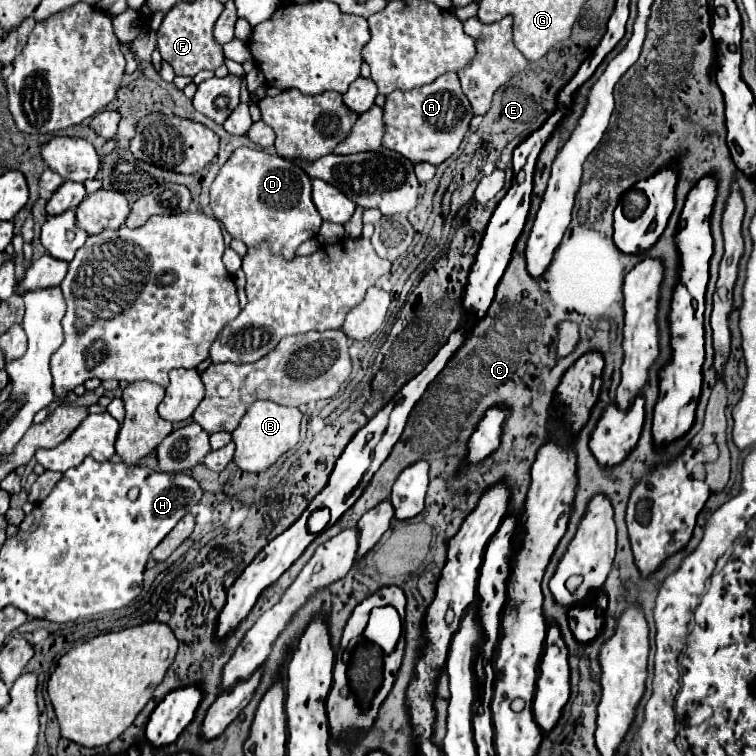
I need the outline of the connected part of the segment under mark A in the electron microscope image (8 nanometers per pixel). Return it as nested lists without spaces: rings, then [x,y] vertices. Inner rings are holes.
[[[446,72],[432,84],[424,84],[408,92],[396,90],[386,96],[382,146],[402,154],[414,164],[430,162],[438,166],[460,148],[472,116],[472,106],[460,88],[458,76],[454,72]]]

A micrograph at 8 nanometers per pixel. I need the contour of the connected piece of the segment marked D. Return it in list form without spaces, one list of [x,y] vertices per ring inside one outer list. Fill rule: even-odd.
[[[234,150],[210,188],[210,206],[230,236],[240,238],[248,246],[266,238],[272,250],[286,260],[292,260],[294,250],[314,238],[322,224],[312,202],[312,180],[290,160],[266,150]]]

